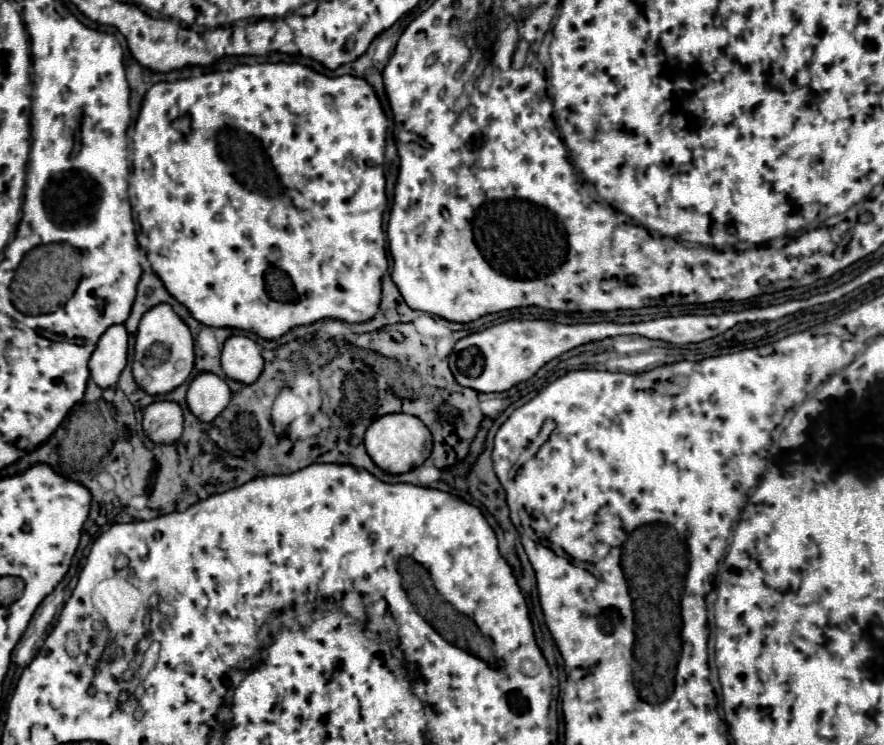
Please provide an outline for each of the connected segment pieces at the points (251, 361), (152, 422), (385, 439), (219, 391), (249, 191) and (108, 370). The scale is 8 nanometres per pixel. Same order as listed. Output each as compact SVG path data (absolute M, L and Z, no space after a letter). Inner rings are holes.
M230 336L222 348L222 368L228 378L252 384L264 368L258 344L248 336Z
M170 400L152 402L144 410L142 426L152 442L174 442L182 434L182 408Z
M388 414L380 416L380 420L374 420L368 426L366 432L366 450L370 458L388 474L402 474L416 466L420 466L432 452L432 434L422 424L420 418L408 416L408 414Z
M212 372L198 374L192 380L186 396L190 412L202 422L212 422L228 406L228 400L230 392L226 380Z
M264 62L264 64L254 64L254 66L248 66L248 64L240 64L232 70L226 70L226 72L210 72L210 74L200 74L200 76L194 76L194 78L188 78L188 80L178 80L178 82L160 82L160 84L154 84L146 96L144 96L144 102L142 102L142 110L140 110L140 116L134 124L134 160L132 160L132 171L134 172L134 178L131 174L129 184L129 199L135 219L136 225L140 228L146 236L148 236L148 242L150 242L150 260L152 260L152 268L154 272L162 278L166 290L178 300L182 302L190 314L200 320L202 324L206 326L218 326L218 328L240 328L240 330L252 330L256 332L258 336L262 338L268 338L268 340L274 340L274 338L280 338L284 332L288 332L290 328L294 326L302 326L302 324L312 324L316 320L322 320L322 318L338 318L338 320L346 320L346 322L366 322L370 320L376 312L378 312L378 304L380 304L380 278L382 274L386 272L388 268L388 260L386 260L386 236L384 236L384 230L382 230L382 212L386 210L386 194L384 194L384 146L386 146L386 114L380 106L380 100L376 96L376 92L368 86L366 80L362 78L354 78L354 76L340 76L340 78L328 78L324 74L316 74L314 70L306 68L306 66L300 66L300 64L286 64L286 62L278 62L278 64L272 64L272 62ZM180 116L190 116L192 118L192 126L186 134L178 132L174 128L174 120L180 118Z
M116 324L108 328L90 358L90 378L100 388L110 388L118 382L120 372L126 366L126 352L128 352L128 332L124 324Z

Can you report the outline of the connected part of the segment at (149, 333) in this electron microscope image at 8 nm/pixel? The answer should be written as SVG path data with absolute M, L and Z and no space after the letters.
M156 304L142 316L134 350L132 374L138 386L148 394L166 394L174 390L190 376L194 368L194 336L180 316L172 312L170 304Z

